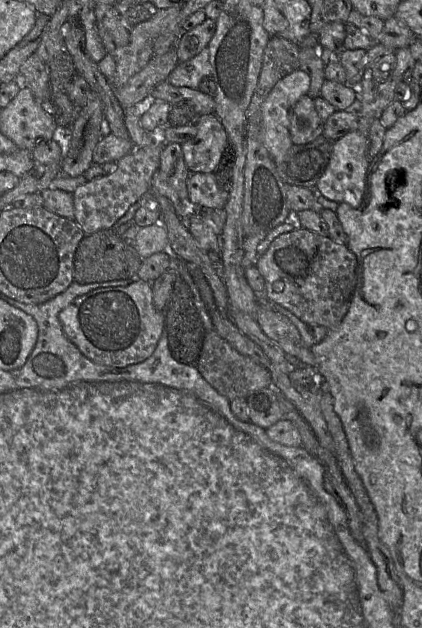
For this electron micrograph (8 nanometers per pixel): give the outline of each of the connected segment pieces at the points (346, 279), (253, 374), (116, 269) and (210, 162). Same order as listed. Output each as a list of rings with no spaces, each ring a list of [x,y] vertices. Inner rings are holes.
[[[298,228],[275,238],[267,251],[257,257],[255,267],[265,279],[263,296],[286,308],[307,325],[331,329],[339,325],[348,312],[355,287],[357,259],[345,245],[305,228]]]
[[[203,338],[197,369],[202,377],[229,401],[236,398],[246,399],[254,391],[266,388],[271,383],[268,369],[239,353],[223,338]]]
[[[111,229],[99,230],[85,235],[80,241],[74,255],[74,281],[90,284],[133,278],[137,275],[143,259],[131,244]]]
[[[215,114],[201,115],[195,123],[197,134],[181,144],[185,164],[192,173],[215,173],[228,147],[228,136]]]

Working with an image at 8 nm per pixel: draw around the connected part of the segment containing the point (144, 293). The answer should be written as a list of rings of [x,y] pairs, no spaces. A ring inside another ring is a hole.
[[[136,279],[128,286],[97,288],[75,298],[60,312],[59,320],[68,339],[87,358],[101,365],[126,367],[143,362],[152,355],[163,332],[164,312],[154,306],[152,284]]]

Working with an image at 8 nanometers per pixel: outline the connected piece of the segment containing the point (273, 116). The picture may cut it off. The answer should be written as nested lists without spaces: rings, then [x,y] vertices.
[[[297,69],[281,79],[268,94],[261,105],[262,115],[262,143],[275,164],[282,163],[293,143],[289,134],[290,112],[296,102],[308,94],[310,86],[309,76]]]

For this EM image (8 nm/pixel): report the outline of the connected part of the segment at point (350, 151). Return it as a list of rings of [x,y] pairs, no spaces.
[[[359,129],[350,131],[334,141],[332,154],[324,174],[319,179],[316,190],[326,199],[338,204],[345,203],[352,208],[360,208],[365,200],[367,176],[370,168],[369,141]]]

